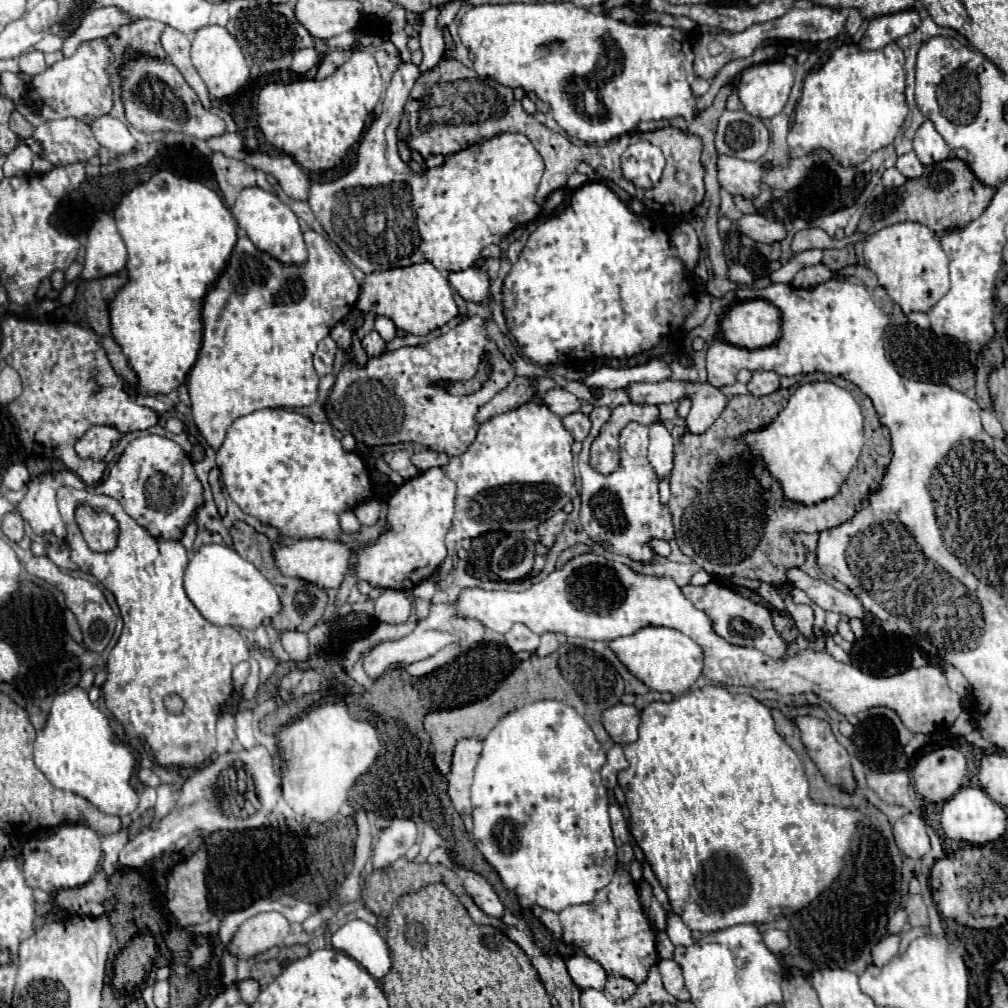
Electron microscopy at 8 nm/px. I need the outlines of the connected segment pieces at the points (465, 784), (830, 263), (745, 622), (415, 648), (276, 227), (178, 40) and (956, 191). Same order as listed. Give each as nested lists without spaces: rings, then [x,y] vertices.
[[[461,739],[455,745],[453,765],[449,773],[449,797],[459,815],[471,813],[469,787],[473,783],[473,769],[477,765],[481,747],[483,745],[479,739]]]
[[[851,245],[845,249],[825,249],[823,251],[823,263],[835,273],[847,265],[855,265],[855,251]]]
[[[713,581],[703,587],[687,585],[687,587],[683,587],[683,593],[687,599],[691,599],[695,605],[699,605],[699,609],[703,609],[711,617],[715,633],[719,633],[723,639],[731,641],[733,645],[747,645],[747,647],[763,649],[763,653],[767,653],[769,657],[783,657],[785,655],[787,641],[775,631],[773,615],[765,605],[755,603],[755,601],[739,595],[736,590],[717,585]]]
[[[449,603],[431,605],[429,615],[417,623],[413,633],[409,633],[407,637],[387,641],[387,643],[381,643],[381,645],[373,647],[371,653],[367,655],[365,663],[363,663],[363,669],[367,671],[367,675],[379,677],[391,665],[411,665],[415,661],[427,659],[427,657],[439,653],[443,647],[447,647],[447,643],[449,645],[455,643],[461,649],[468,650],[469,647],[473,647],[473,645],[477,645],[477,643],[481,643],[485,639],[485,627],[479,625],[479,621],[463,621],[463,619],[449,619],[447,621],[447,607],[451,607],[451,605]]]
[[[247,187],[239,193],[231,213],[237,219],[237,225],[245,229],[247,237],[251,237],[251,241],[259,249],[263,249],[265,253],[271,253],[277,261],[287,261],[287,263],[307,261],[307,249],[303,245],[299,221],[295,213],[277,195],[263,191],[259,187]]]
[[[167,27],[161,35],[161,43],[163,43],[163,49],[167,51],[171,63],[181,71],[181,75],[185,77],[185,81],[189,83],[189,87],[197,93],[199,101],[203,103],[205,109],[211,107],[211,99],[209,99],[209,91],[203,83],[203,79],[199,77],[199,73],[195,71],[195,67],[191,65],[191,59],[189,59],[189,47],[191,43],[187,41],[187,37],[173,29],[173,27]]]
[[[945,159],[925,167],[921,177],[907,181],[903,193],[903,209],[907,221],[917,221],[939,233],[939,229],[947,229],[947,225],[967,225],[969,221],[977,219],[993,199],[993,193],[995,191],[987,189],[975,177],[965,161]]]

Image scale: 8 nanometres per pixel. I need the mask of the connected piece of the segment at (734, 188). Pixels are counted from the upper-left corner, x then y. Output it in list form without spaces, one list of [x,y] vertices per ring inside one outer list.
[[[719,157],[717,161],[719,183],[731,195],[755,199],[761,193],[761,165],[739,161],[737,157]]]

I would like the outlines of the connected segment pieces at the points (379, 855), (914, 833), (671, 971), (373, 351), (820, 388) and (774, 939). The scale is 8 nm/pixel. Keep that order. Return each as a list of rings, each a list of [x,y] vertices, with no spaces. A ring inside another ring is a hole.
[[[395,817],[387,829],[379,835],[373,851],[373,867],[383,869],[403,857],[417,839],[417,825],[411,819]]]
[[[907,813],[899,821],[895,821],[893,835],[895,835],[895,843],[899,845],[899,851],[905,857],[921,859],[931,849],[929,837],[925,831],[925,823],[917,815]]]
[[[661,959],[659,961],[659,973],[663,979],[665,989],[677,997],[679,1001],[689,1001],[689,991],[683,985],[683,975],[681,975],[681,967],[673,961],[673,959]]]
[[[371,331],[363,337],[363,347],[369,357],[379,357],[385,351],[385,341],[381,339],[381,335],[377,331]]]
[[[830,381],[808,382],[791,395],[787,407],[767,429],[761,429],[759,433],[747,433],[745,441],[751,453],[759,453],[767,461],[771,475],[783,485],[787,499],[813,505],[833,497],[853,469],[863,447],[863,415],[857,401],[843,387]]]
[[[771,929],[765,931],[765,945],[773,951],[773,953],[781,953],[789,947],[789,933],[781,931],[781,929]]]

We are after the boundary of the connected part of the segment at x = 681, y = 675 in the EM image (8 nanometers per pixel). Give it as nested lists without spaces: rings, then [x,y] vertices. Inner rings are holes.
[[[647,627],[631,637],[619,637],[609,643],[621,663],[647,687],[681,695],[689,691],[703,673],[703,649],[687,635],[667,627]]]

